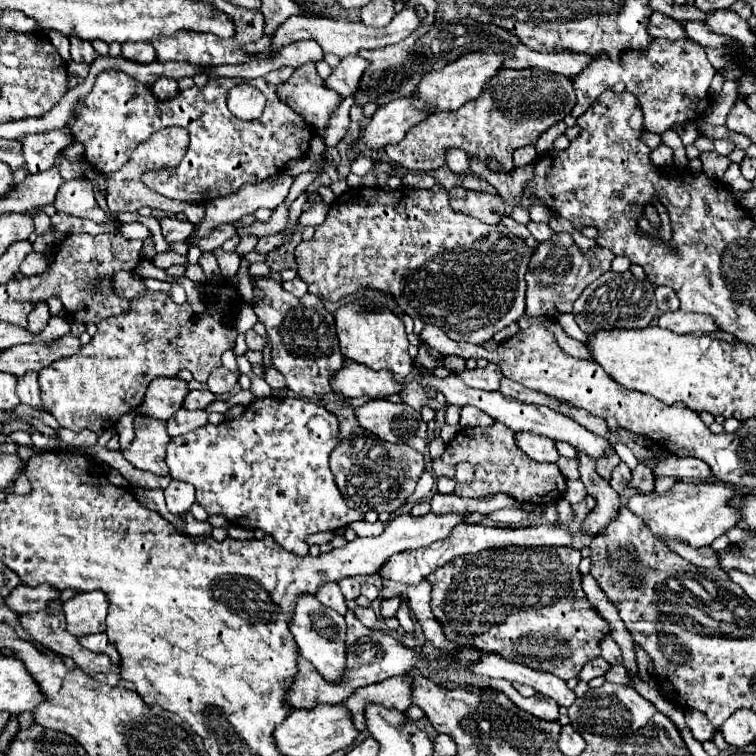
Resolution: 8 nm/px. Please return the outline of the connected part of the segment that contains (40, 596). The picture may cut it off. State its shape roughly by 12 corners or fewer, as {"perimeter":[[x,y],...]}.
{"perimeter":[[15,587],[5,603],[15,613],[45,611],[57,587]]}

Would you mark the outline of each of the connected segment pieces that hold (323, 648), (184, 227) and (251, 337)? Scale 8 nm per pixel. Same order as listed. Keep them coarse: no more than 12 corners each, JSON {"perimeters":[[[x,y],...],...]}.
{"perimeters":[[[297,597],[293,639],[327,683],[347,673],[345,619]],[[163,217],[163,237],[185,241],[193,233],[193,223]],[[253,329],[245,333],[251,351],[263,351],[265,339]]]}

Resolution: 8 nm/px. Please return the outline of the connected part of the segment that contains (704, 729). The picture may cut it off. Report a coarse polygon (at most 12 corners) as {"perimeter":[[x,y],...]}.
{"perimeter":[[686,710],[685,721],[693,737],[713,741],[717,729],[701,715]]}

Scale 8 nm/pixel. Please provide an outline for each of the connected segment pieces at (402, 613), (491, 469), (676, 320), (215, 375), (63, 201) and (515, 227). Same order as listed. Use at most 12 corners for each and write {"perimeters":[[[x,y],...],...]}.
{"perimeters":[[[401,597],[401,607],[395,617],[407,633],[415,629],[409,615],[407,597]],[[503,423],[467,427],[433,459],[435,477],[459,461],[475,479],[459,497],[511,495],[549,505],[567,483],[557,465],[517,449]],[[669,311],[657,319],[659,327],[679,335],[715,333],[709,315]],[[217,367],[207,389],[217,397],[231,393],[237,377],[225,367]],[[67,181],[57,193],[57,213],[115,221],[95,201],[89,181]],[[511,217],[501,221],[513,235],[523,239],[531,249],[537,247],[537,241],[525,225],[519,225]]]}

